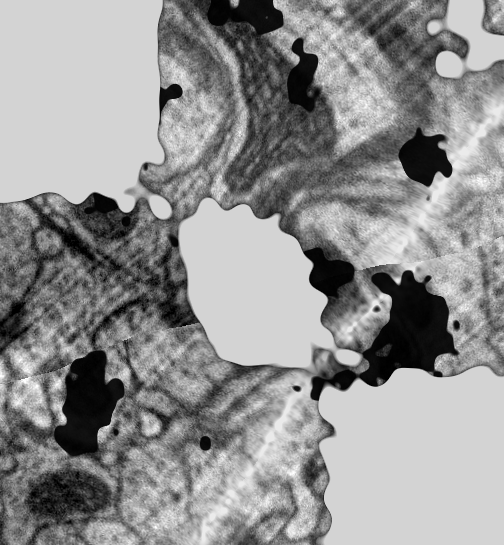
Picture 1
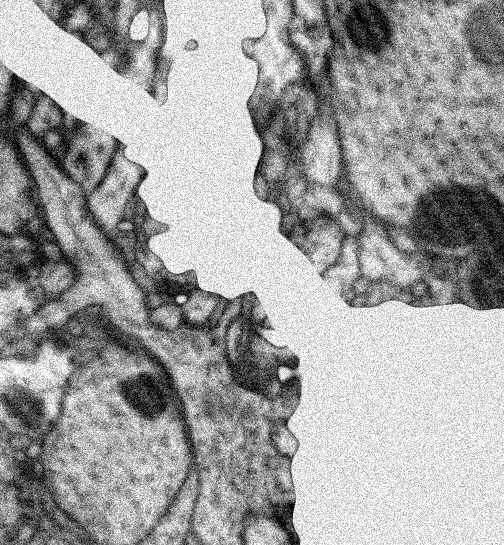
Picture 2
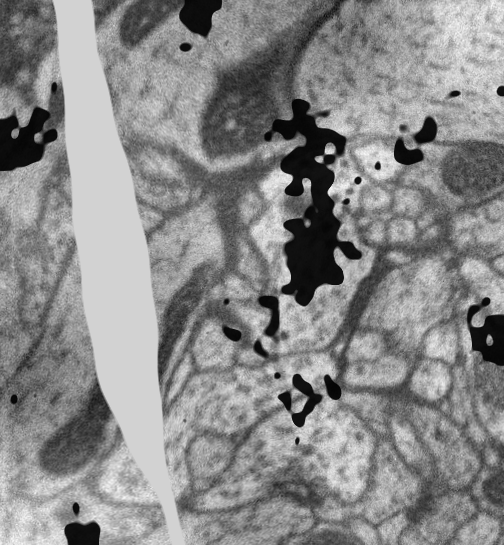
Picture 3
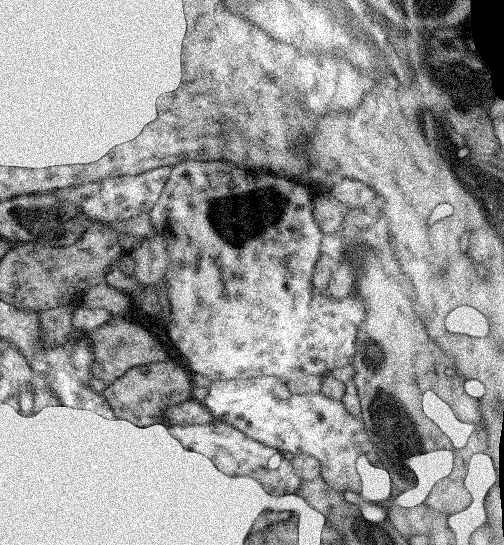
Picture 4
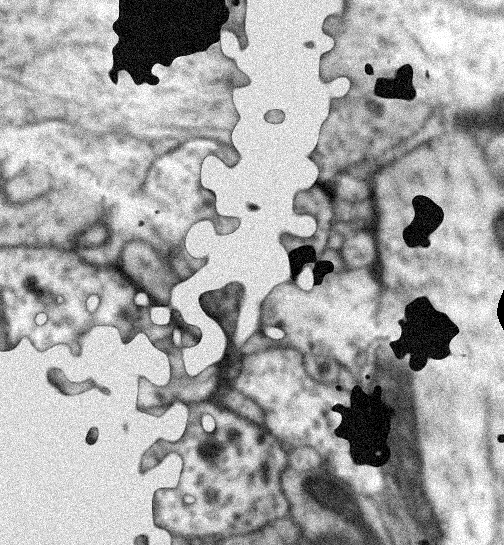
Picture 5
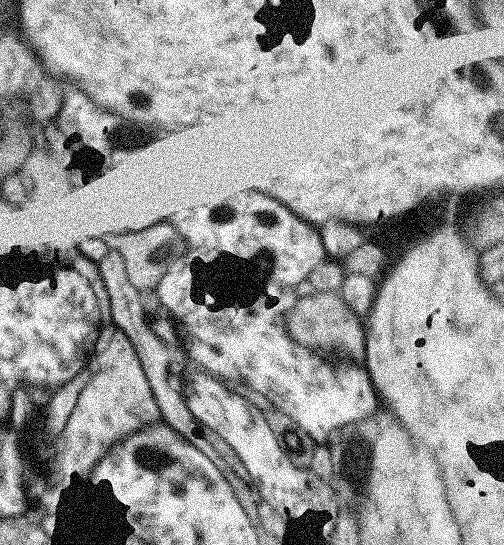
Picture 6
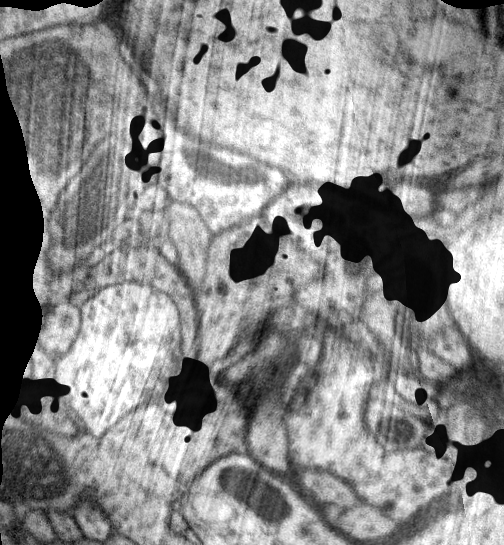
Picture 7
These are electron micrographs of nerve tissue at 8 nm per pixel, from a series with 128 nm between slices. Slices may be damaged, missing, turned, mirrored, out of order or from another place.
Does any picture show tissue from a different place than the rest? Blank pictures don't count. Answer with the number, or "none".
2

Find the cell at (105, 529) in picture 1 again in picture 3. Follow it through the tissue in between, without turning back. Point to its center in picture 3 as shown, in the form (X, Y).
(471, 540)

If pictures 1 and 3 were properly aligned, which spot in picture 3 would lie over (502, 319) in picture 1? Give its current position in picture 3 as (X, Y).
(33, 320)

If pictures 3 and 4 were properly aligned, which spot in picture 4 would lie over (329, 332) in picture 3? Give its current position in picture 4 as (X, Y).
(208, 364)

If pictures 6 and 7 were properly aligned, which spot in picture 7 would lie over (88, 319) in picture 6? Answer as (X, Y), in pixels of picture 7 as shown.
(168, 352)

